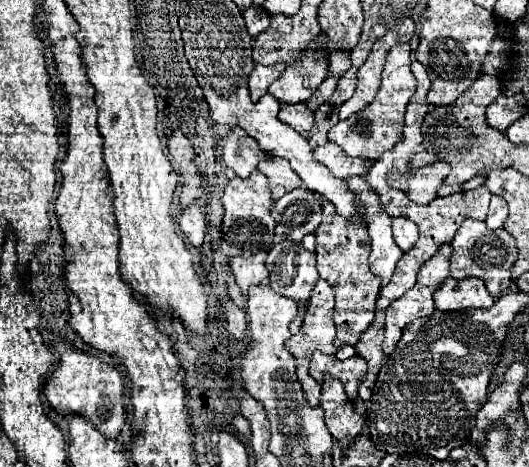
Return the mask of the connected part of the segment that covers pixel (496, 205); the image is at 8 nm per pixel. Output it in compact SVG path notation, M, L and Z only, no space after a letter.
M492 197L490 201L490 211L488 211L488 219L486 219L486 225L490 229L500 229L504 227L504 221L506 221L506 213L508 213L508 205L502 197Z

